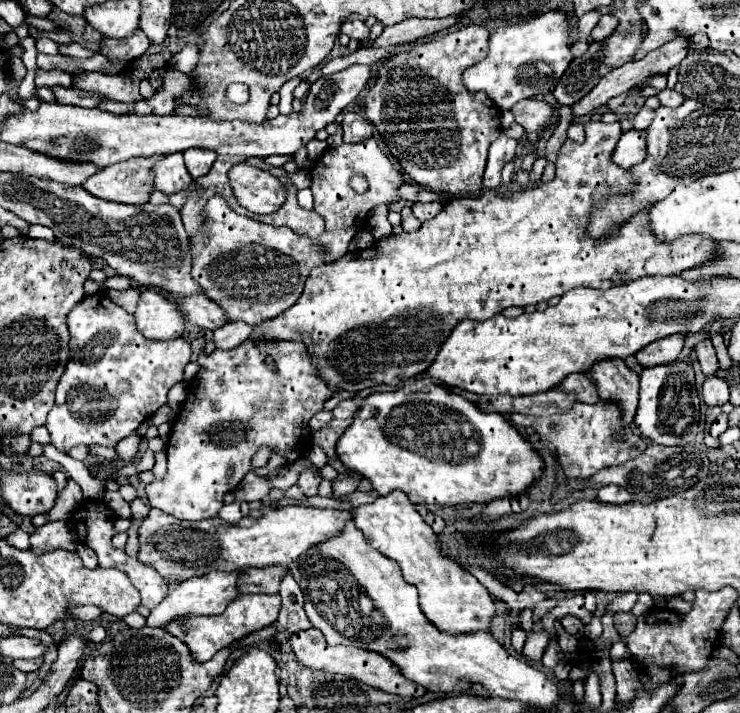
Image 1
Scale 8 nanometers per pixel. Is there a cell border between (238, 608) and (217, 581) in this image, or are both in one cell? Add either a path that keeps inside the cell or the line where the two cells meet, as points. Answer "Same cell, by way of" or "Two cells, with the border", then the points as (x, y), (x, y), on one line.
Two cells, with the border (165, 629), (166, 626), (178, 621), (180, 618), (220, 615), (227, 608), (227, 605), (240, 594)

